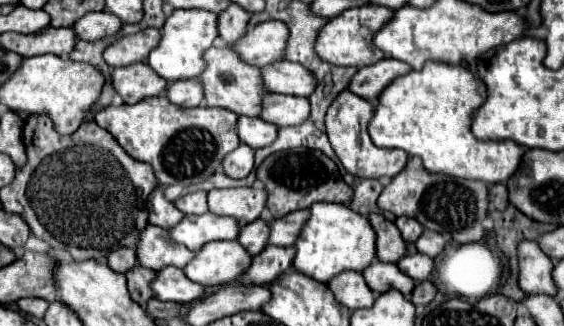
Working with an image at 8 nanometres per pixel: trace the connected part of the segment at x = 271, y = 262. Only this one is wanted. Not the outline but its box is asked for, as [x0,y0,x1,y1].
[243,247,293,285]

